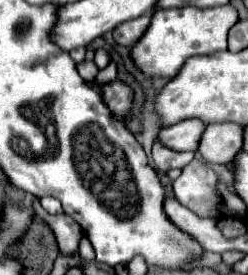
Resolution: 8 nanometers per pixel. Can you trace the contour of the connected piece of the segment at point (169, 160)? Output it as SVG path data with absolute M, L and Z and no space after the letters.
M157 139L153 143L153 163L155 163L155 169L159 175L167 173L169 169L175 169L175 167L185 167L193 161L195 153L193 151L185 151L185 153L177 153L177 151L171 151L167 147L163 147Z

